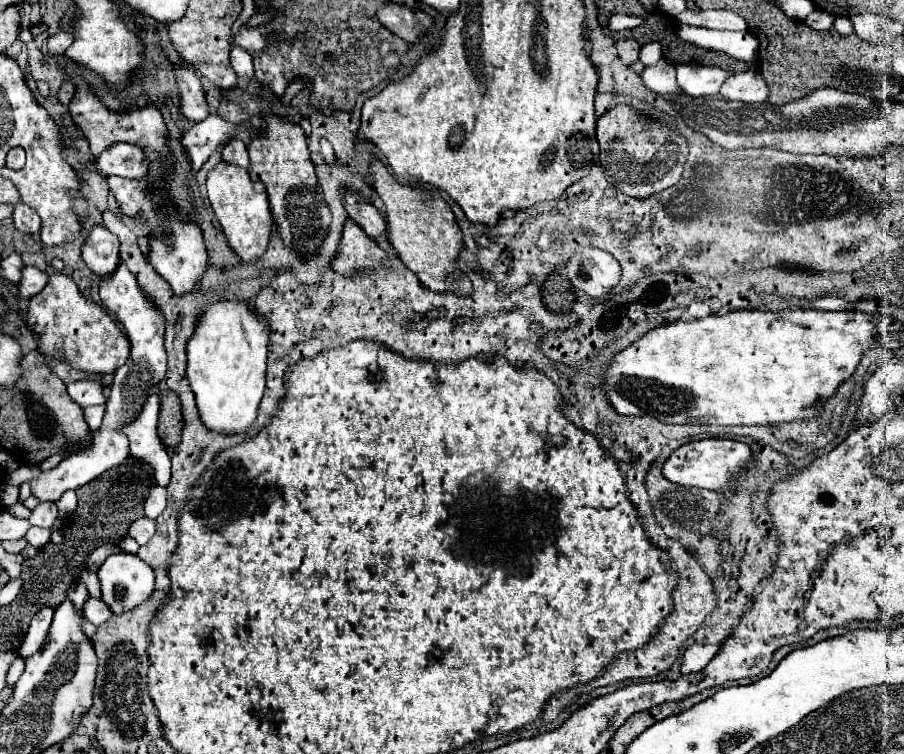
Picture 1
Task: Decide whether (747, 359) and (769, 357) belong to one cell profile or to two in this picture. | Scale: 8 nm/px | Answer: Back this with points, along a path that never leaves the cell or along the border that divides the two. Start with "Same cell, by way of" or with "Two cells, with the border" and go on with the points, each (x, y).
Same cell, by way of (758, 360)

